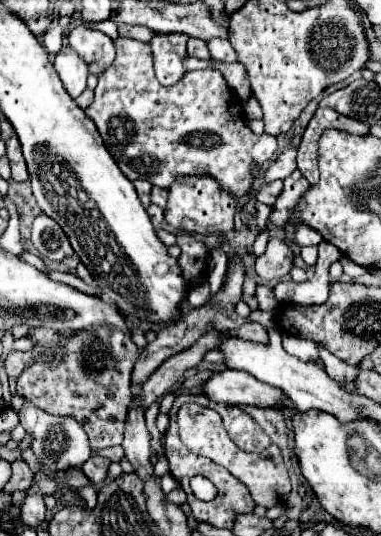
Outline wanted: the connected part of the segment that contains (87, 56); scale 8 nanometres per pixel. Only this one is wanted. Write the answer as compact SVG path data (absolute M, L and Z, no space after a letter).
M75 26L69 34L69 46L83 56L83 60L89 64L89 72L99 76L105 68L113 64L115 58L115 46L113 40L107 38L99 30L89 30L85 26Z

